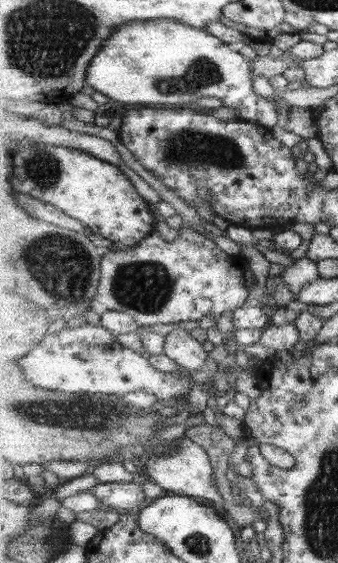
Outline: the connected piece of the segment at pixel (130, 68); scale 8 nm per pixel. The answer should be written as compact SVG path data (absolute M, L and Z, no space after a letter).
M150 19L145 23L130 21L117 31L109 43L104 42L88 67L87 83L96 91L119 103L135 105L173 105L189 103L191 107L201 97L216 97L225 107L235 110L237 119L258 123L271 128L281 124L279 103L265 99L254 90L253 61L237 52L237 46L224 43L204 29L189 27L175 19Z

